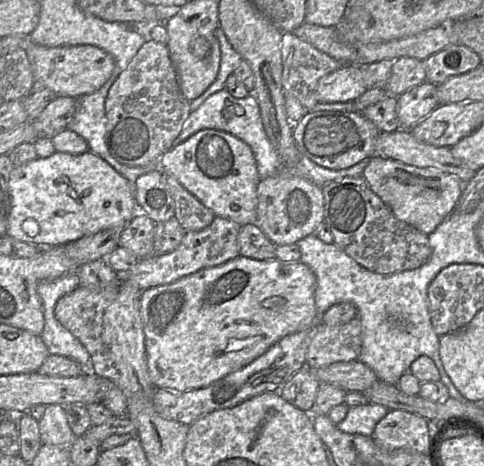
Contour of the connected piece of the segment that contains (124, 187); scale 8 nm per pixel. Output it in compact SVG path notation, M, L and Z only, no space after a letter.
M56 151L46 158L38 157L14 166L10 172L8 189L11 208L6 235L39 247L66 245L102 230L125 227L140 212L135 198L134 184L118 173L108 162L90 151L82 154Z

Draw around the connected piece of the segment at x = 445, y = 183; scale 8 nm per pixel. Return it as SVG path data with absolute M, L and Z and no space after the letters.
M379 155L370 157L363 176L370 189L398 220L427 235L435 231L454 210L464 185L457 177L438 169L420 168Z

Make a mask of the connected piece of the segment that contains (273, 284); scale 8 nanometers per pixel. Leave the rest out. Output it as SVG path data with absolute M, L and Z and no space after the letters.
M239 255L175 282L142 290L140 314L151 382L156 388L182 393L208 387L245 367L286 335L316 325L315 288L315 274L301 261L257 260Z

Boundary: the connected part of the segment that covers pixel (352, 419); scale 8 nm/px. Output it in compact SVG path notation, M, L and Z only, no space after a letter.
M376 403L349 407L346 417L337 427L345 433L372 436L377 423L388 411L387 407Z

